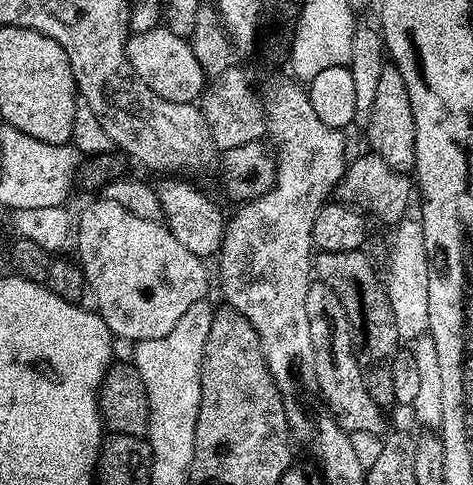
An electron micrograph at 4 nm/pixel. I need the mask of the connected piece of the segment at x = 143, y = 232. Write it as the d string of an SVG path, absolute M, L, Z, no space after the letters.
M98 197L81 215L75 218L76 261L85 274L88 293L97 301L96 313L107 324L114 338L126 338L133 343L157 340L171 332L183 312L196 301L203 301L209 293L209 270L206 263L195 252L187 252L175 236L171 236L168 226L160 221L139 220L127 208L115 204L115 200Z

